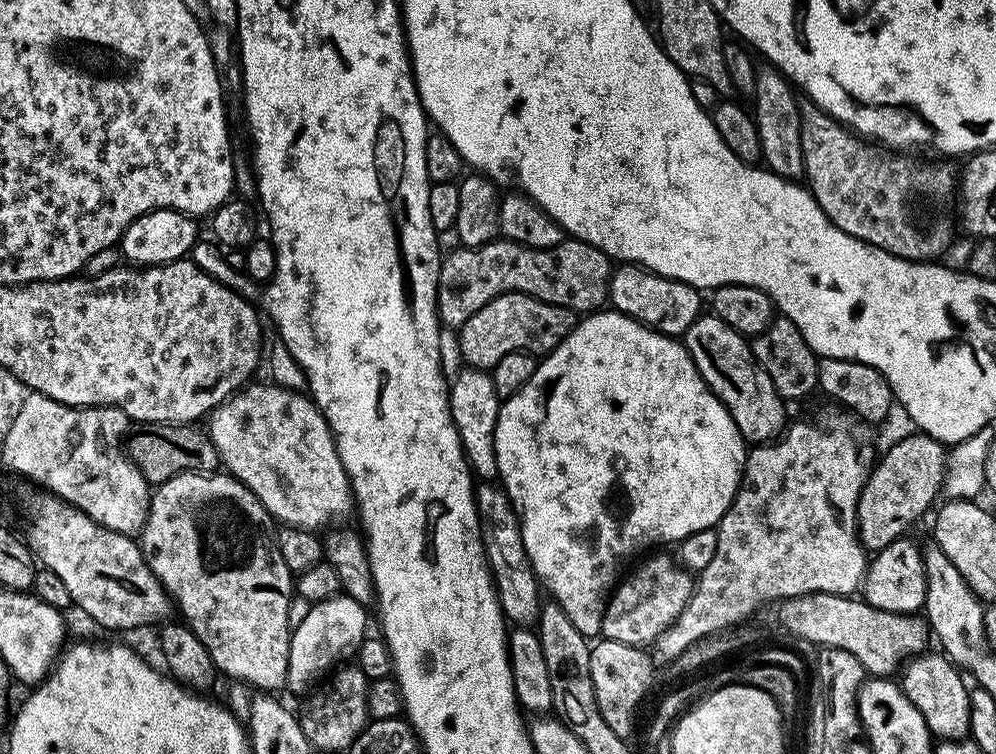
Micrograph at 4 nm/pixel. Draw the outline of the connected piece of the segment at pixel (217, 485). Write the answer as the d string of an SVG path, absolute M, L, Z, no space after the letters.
M223 471L213 472L179 472L177 476L172 476L166 482L155 485L150 496L150 511L148 517L144 519L144 526L138 533L138 543L140 551L144 554L144 560L148 564L148 569L155 574L158 582L165 592L174 601L175 607L180 608L183 623L191 628L193 634L204 642L210 658L216 663L217 673L233 676L236 680L245 680L248 684L253 684L256 690L276 690L283 689L288 683L288 659L290 658L290 642L292 641L292 630L287 624L287 611L294 595L294 574L282 562L282 554L278 554L274 539L274 521L268 515L262 502L255 494L235 476L229 476Z

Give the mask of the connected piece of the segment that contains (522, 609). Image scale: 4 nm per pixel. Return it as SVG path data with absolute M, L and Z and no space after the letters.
M484 482L476 488L476 509L480 512L480 531L484 538L488 569L492 572L492 581L496 584L496 593L505 617L516 626L535 625L540 619L542 585L537 580L536 572L526 554L520 520L510 498L503 487L492 482Z

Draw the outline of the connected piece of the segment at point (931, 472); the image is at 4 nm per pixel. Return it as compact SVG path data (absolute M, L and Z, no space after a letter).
M915 435L904 436L897 444L890 445L862 486L856 507L856 530L860 533L860 543L869 553L881 552L890 542L901 539L907 533L904 531L914 527L924 511L937 503L936 495L941 495L948 466L945 445L932 436Z

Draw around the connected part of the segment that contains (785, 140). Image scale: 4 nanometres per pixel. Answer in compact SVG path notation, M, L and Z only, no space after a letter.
M760 66L756 70L756 108L754 119L758 126L760 154L769 172L778 174L783 180L799 181L805 175L800 137L800 106L796 100L798 92L787 76L778 68Z

